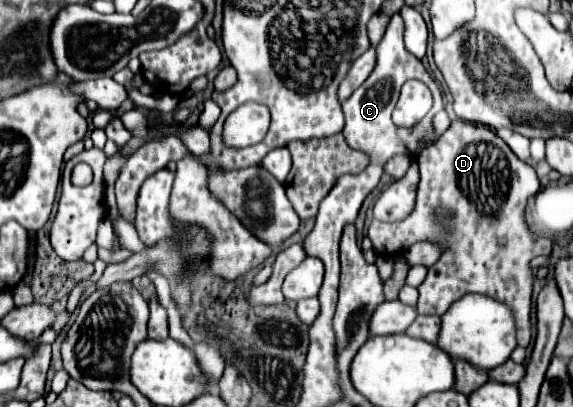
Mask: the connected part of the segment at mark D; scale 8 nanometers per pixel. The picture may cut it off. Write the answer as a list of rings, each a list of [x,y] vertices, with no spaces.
[[[453,120],[451,126],[447,128],[441,138],[429,146],[427,150],[421,152],[423,156],[419,158],[419,174],[421,182],[417,188],[417,204],[415,210],[409,214],[409,218],[395,222],[395,224],[383,224],[383,222],[371,222],[367,236],[373,242],[373,250],[377,254],[391,254],[393,250],[407,250],[413,242],[421,242],[421,238],[441,238],[441,222],[437,218],[437,210],[447,210],[447,218],[451,220],[451,226],[455,232],[451,232],[457,242],[453,242],[453,250],[445,250],[441,254],[441,260],[437,260],[429,272],[427,278],[419,286],[419,302],[417,310],[421,314],[437,314],[443,316],[453,302],[463,298],[469,292],[481,292],[487,294],[508,306],[513,306],[515,318],[517,318],[517,342],[519,346],[529,346],[531,342],[531,294],[533,294],[533,282],[535,274],[530,267],[531,258],[535,256],[549,256],[553,248],[553,240],[549,238],[539,238],[529,232],[525,224],[525,206],[529,196],[539,192],[539,178],[535,170],[521,162],[511,148],[487,126],[481,124],[471,124],[471,122],[461,122]]]

